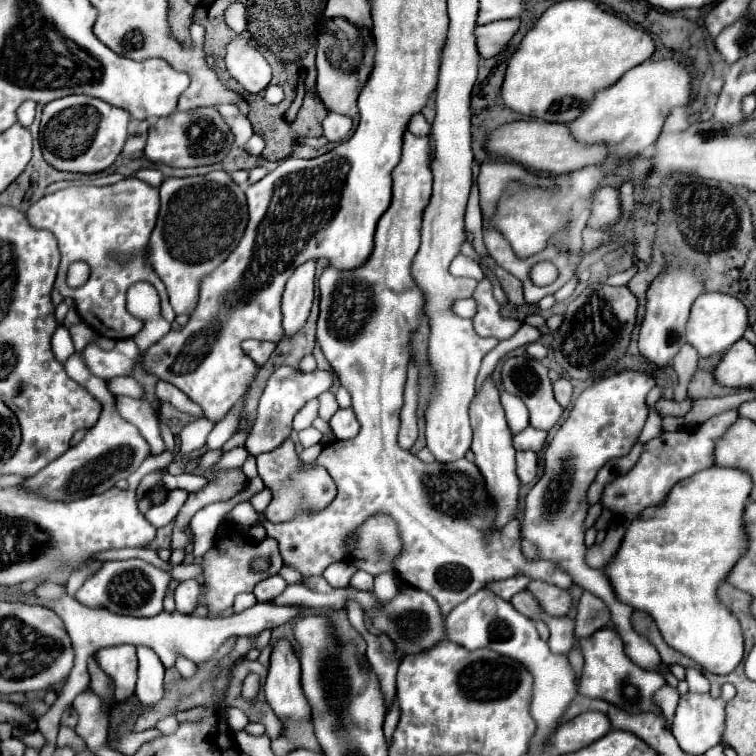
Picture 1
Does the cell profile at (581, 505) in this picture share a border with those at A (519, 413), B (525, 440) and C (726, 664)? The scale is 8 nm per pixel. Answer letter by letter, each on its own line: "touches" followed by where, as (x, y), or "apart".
A: apart
B: touches (545, 442)
C: touches (614, 591)

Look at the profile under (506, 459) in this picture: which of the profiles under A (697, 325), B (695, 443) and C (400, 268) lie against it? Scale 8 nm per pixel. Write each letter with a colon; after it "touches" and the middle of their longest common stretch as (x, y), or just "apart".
A: apart
B: apart
C: touches (491, 496)

